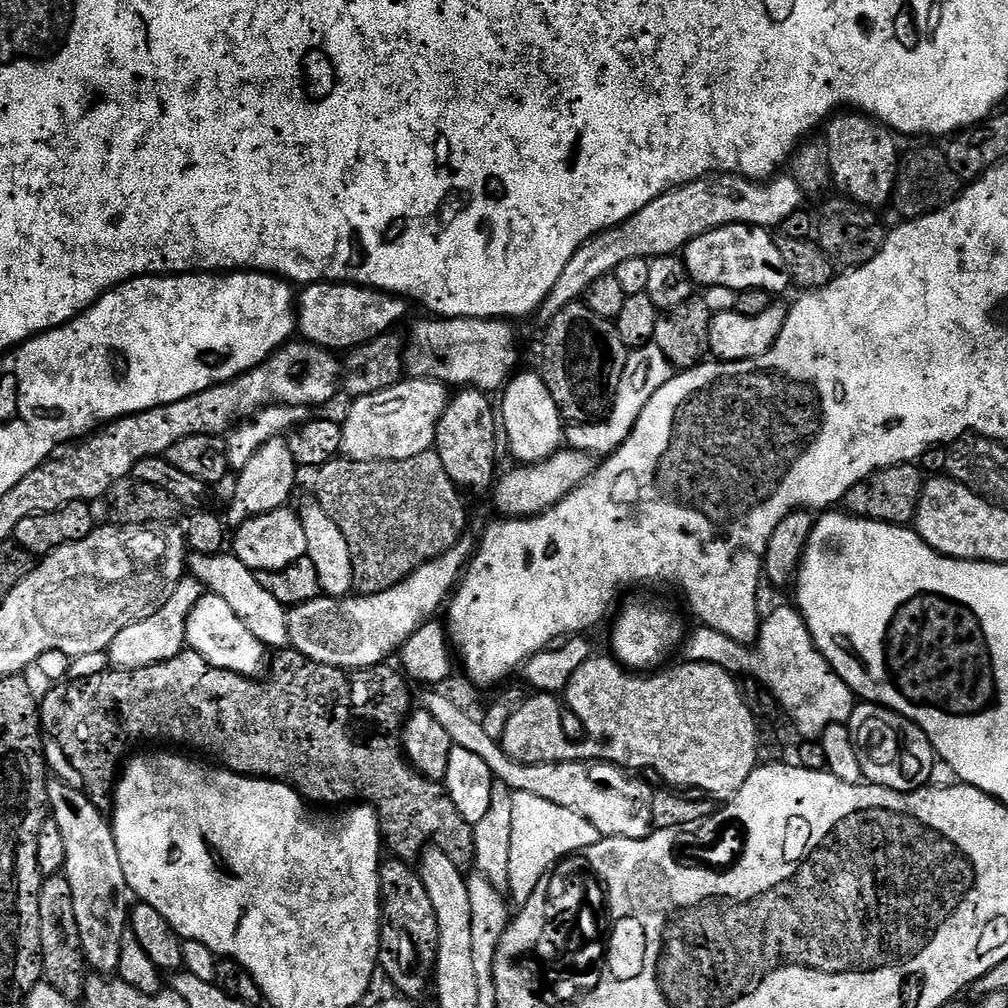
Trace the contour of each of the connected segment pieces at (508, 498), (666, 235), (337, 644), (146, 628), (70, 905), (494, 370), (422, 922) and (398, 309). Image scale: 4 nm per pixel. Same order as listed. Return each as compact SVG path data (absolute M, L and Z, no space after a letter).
M565 447L550 458L538 461L537 464L516 466L513 472L508 472L505 476L503 473L494 485L494 491L491 493L492 500L496 503L501 517L539 516L546 509L562 502L583 480L587 480L593 471L594 460L589 453L577 452L575 448Z
M717 172L703 176L680 188L671 188L666 194L654 198L650 206L635 212L619 228L610 228L598 236L586 241L570 258L562 278L554 282L554 290L545 298L542 312L551 318L559 314L567 304L577 303L583 297L590 282L615 273L626 258L648 260L653 256L671 256L679 253L694 238L706 234L715 228L731 224L749 224L752 228L776 230L781 227L790 214L802 208L806 197L794 182L791 174L780 174L767 182L747 180L731 172Z
M461 538L446 554L437 560L426 562L414 574L410 574L398 586L390 590L382 590L378 594L361 596L349 594L346 596L326 596L321 594L305 604L297 604L287 609L288 614L288 642L295 651L301 652L306 658L314 662L329 664L335 668L359 670L374 668L385 663L388 655L399 653L405 642L410 639L422 624L431 621L435 612L449 599L450 593L457 587L466 565L474 555L474 544L468 538Z
M185 574L174 586L174 594L166 598L162 610L158 614L150 614L150 618L142 618L142 622L134 622L112 640L112 645L106 649L109 661L117 669L145 668L158 662L166 662L174 658L186 648L186 622L190 618L190 610L206 595L206 589L195 576Z
M63 874L49 876L40 885L38 894L38 922L42 930L42 958L44 959L43 979L52 984L66 999L76 1002L84 995L84 981L86 979L86 965L82 938L78 938L78 917L74 915L74 894L70 894L70 882Z
M428 319L432 320L418 321L412 333L406 336L404 366L409 377L438 380L449 386L478 388L489 394L495 393L495 388L500 390L507 385L517 367L516 332L512 329L515 327L507 319Z
M388 858L380 866L380 958L378 968L381 973L388 975L388 980L397 988L399 995L404 998L417 998L424 991L429 991L430 981L434 976L436 967L436 939L438 938L438 918L434 918L434 905L430 903L430 894L426 894L426 886L422 886L419 871L409 861L399 858Z
M321 282L307 285L299 293L298 303L295 305L296 322L298 332L309 344L317 344L320 348L326 348L329 352L337 354L347 353L349 350L362 346L371 340L377 340L379 336L387 336L392 328L404 315L407 314L410 304L403 296L395 296L392 292L379 292L377 288L364 288L361 284L342 284L339 282Z

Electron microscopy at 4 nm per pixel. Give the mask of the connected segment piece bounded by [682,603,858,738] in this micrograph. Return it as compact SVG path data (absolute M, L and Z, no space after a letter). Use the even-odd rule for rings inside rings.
M791 603L780 604L772 613L765 615L760 621L760 632L756 635L754 643L749 646L740 644L726 634L718 634L718 630L696 626L692 633L685 635L682 640L683 659L689 664L709 664L718 666L722 670L733 674L748 672L751 679L760 681L765 688L774 694L777 704L780 705L783 715L792 719L792 724L801 732L804 738L819 738L831 724L847 724L858 703L858 697L850 686L826 662L826 658L812 641L810 630L800 616L800 609Z

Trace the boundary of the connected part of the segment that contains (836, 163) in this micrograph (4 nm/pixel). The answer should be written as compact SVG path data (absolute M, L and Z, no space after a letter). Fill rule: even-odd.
M844 110L827 121L828 161L832 171L832 183L841 188L847 199L866 208L880 210L892 198L896 185L896 170L900 166L902 152L896 149L897 137L891 128L862 112Z

